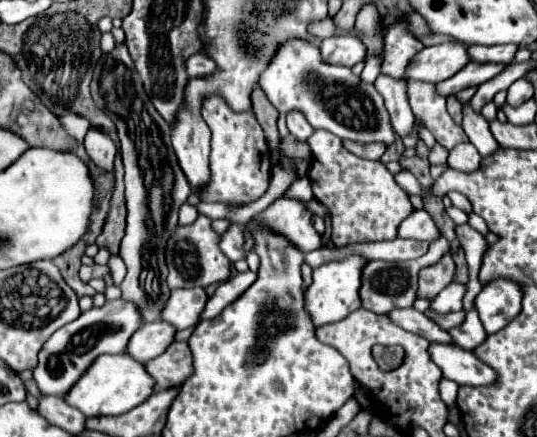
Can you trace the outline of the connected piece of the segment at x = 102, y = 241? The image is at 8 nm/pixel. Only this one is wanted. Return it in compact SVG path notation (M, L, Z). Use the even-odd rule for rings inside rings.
M120 153L116 155L116 187L114 187L114 195L112 195L112 207L110 207L110 215L106 219L104 231L100 233L100 237L96 239L98 247L108 247L108 251L112 255L118 253L120 241L124 237L124 229L126 229L126 201L124 201L124 167L122 167L122 159Z

